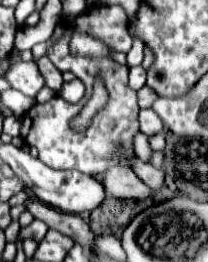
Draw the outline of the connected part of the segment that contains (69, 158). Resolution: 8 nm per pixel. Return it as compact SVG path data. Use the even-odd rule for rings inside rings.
M69 32L47 52L51 62L61 72L73 72L87 88L83 100L76 104L70 104L60 96L53 97L44 104L36 103L25 116L23 116L23 130L21 138L39 150L39 160L55 170L79 170L89 176L101 176L113 166L131 166L127 162L129 152L133 152L133 136L139 132L139 104L137 104L137 92L129 88L127 84L127 66L121 66L113 62L111 58L79 58L71 56L69 52ZM97 72L103 74L105 86L109 90L109 102L107 106L95 116L91 128L87 132L73 132L69 128L69 120L73 114L77 114L83 108L83 104L91 98L91 88L95 82Z

